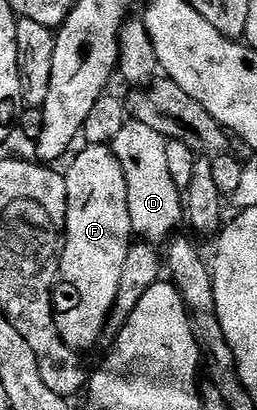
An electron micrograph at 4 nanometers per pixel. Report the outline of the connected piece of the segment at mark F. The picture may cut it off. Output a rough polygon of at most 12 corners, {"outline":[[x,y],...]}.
{"outline":[[109,145],[64,174],[56,314],[67,347],[93,349],[135,234]]}

